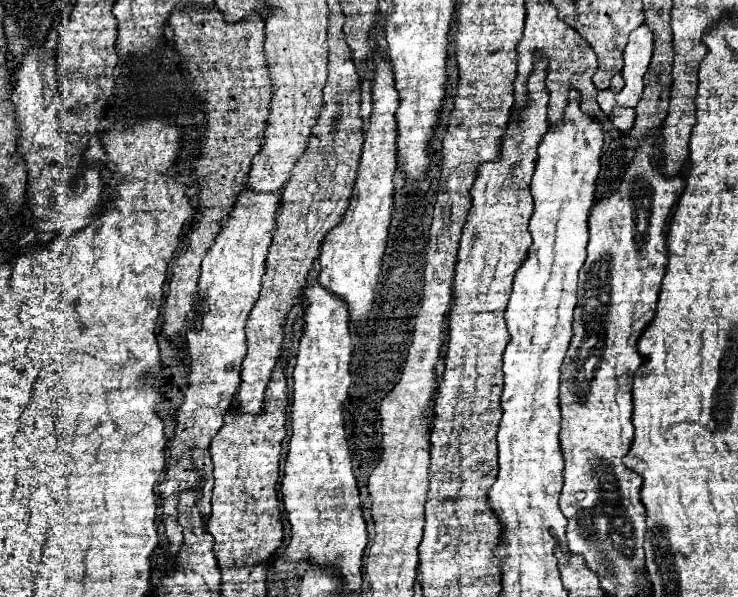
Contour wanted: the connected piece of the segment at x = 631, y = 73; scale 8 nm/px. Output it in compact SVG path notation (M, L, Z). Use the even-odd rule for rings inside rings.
M646 25L634 29L624 49L624 67L622 67L622 75L626 81L624 89L618 93L604 89L604 91L598 91L598 97L596 97L606 117L610 117L616 107L636 107L638 105L642 97L642 89L644 89L642 79L652 59L652 51L654 51L652 29L648 29Z

